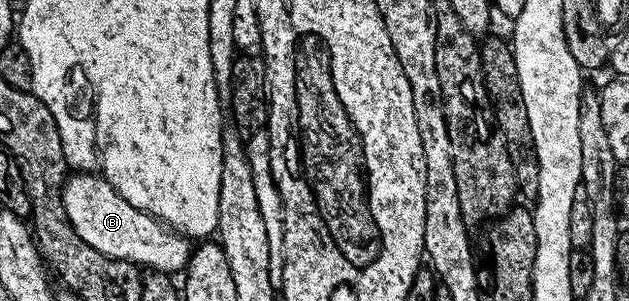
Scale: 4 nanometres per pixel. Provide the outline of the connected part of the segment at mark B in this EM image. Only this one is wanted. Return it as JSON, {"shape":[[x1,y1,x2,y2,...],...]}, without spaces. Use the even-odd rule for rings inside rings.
{"shape":[[72,174,63,184,63,204,77,237,111,259,124,259,143,269,168,273,182,272,191,260,192,240,146,215,139,207,129,205,101,175]]}

